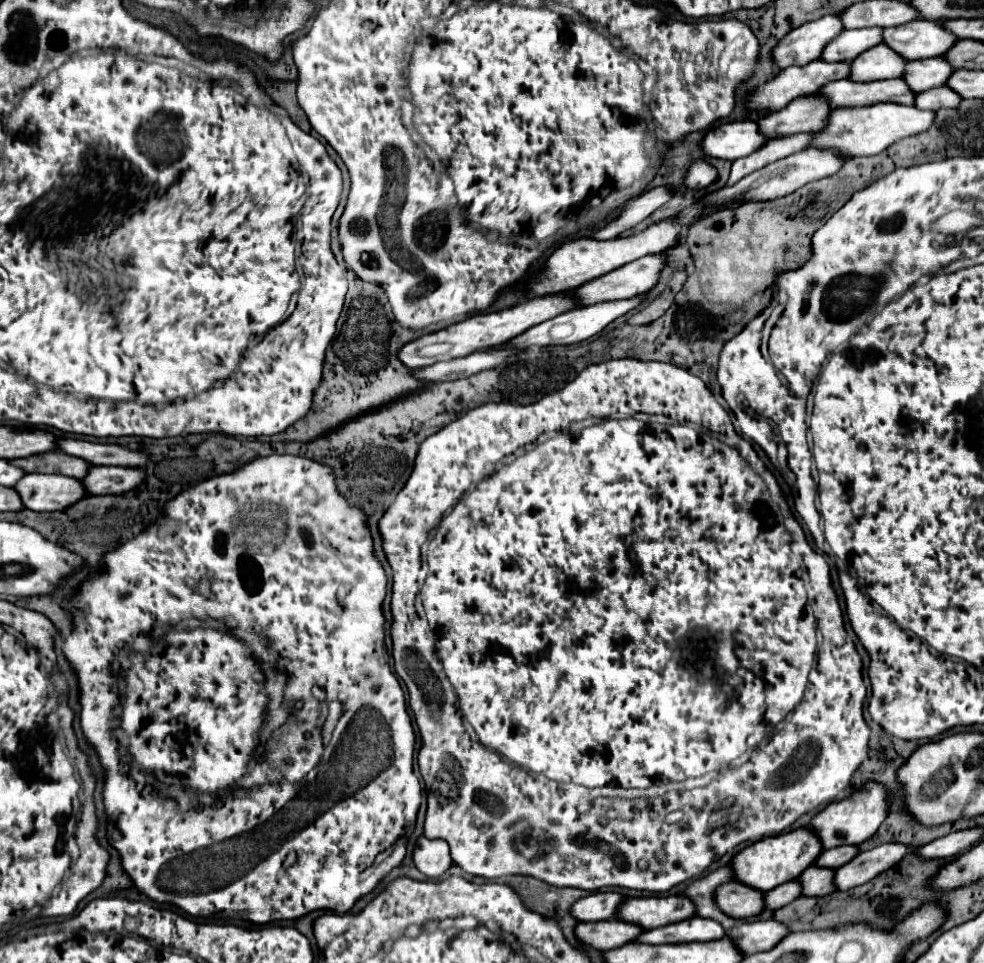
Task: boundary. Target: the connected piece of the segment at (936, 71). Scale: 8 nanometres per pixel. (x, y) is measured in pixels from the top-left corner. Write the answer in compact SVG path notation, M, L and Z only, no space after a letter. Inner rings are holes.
M932 57L922 61L908 61L902 79L914 93L920 93L930 87L944 85L946 77L950 77L952 71L954 69L942 57Z

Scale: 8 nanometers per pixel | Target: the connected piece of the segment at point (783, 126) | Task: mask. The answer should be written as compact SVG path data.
M798 97L786 107L766 113L756 123L760 135L776 139L796 133L816 133L826 121L828 113L830 107L822 97Z

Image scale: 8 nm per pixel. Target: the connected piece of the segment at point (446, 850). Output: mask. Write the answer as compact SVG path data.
M422 835L414 849L414 863L420 873L424 873L430 879L436 879L442 873L446 873L452 865L450 847L442 839L432 841Z

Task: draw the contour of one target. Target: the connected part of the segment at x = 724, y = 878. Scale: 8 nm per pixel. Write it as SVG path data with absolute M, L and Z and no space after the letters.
M720 867L720 869L710 871L702 879L692 881L682 891L682 895L688 897L696 905L696 915L698 917L716 919L718 923L722 923L722 927L730 929L730 927L736 925L736 919L730 919L728 915L722 915L722 911L718 911L718 907L714 907L714 887L718 887L718 883L728 883L732 879L734 879L732 869L730 867Z

